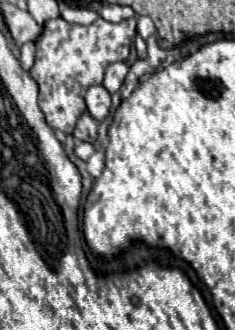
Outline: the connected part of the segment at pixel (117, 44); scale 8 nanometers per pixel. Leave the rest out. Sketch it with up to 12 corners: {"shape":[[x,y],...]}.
{"shape":[[136,18],[48,20],[30,76],[54,130],[72,134],[84,94],[126,60]]}

